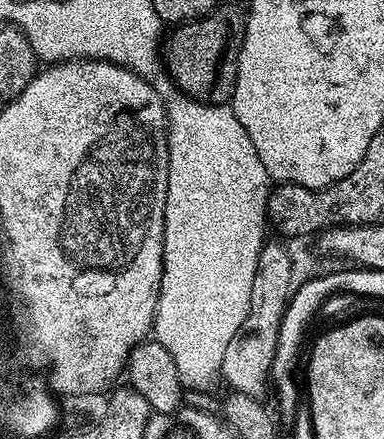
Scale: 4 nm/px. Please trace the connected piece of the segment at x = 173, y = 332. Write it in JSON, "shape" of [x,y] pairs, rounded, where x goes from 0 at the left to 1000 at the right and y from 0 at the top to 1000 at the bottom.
{"shape":[[[469,207],[453,210],[453,214],[451,223],[443,219],[430,232],[430,260],[440,264],[440,424],[435,426],[435,462],[430,465],[424,626],[409,683],[409,715],[398,729],[396,765],[445,804],[445,815],[456,822],[456,836],[464,838],[474,870],[495,888],[497,884],[534,886],[555,866],[568,866],[591,786],[635,745],[635,731],[646,722],[646,704],[654,699],[654,645],[661,642],[677,572],[695,549],[690,513],[695,522],[695,469],[706,437],[706,408],[695,399],[695,380],[685,380],[674,353],[664,353],[664,326],[654,326],[654,308],[643,308],[643,298],[633,298],[633,280],[622,280],[622,271],[607,260],[604,246],[594,237],[539,239],[531,230],[487,221]]]}

